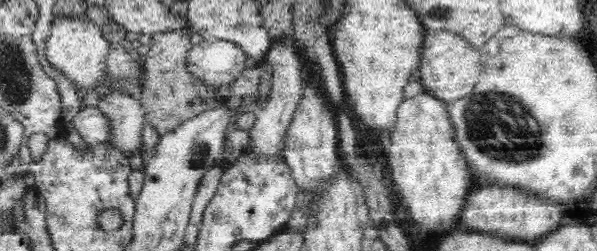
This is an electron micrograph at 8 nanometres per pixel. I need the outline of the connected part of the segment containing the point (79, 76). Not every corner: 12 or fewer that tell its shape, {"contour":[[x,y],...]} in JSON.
{"contour":[[53,16],[50,64],[90,91],[106,74],[108,43],[85,16]]}

